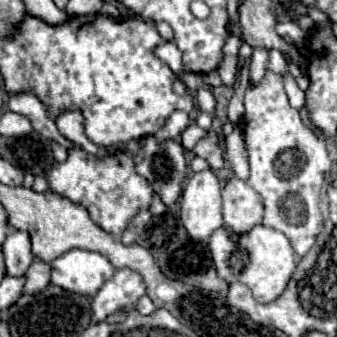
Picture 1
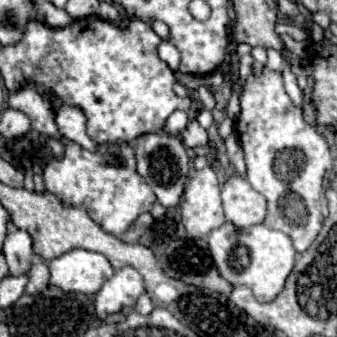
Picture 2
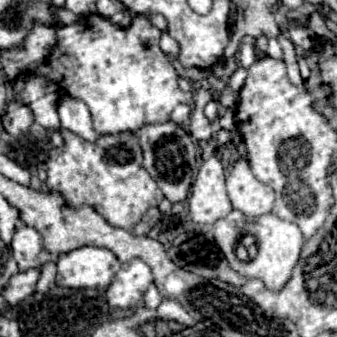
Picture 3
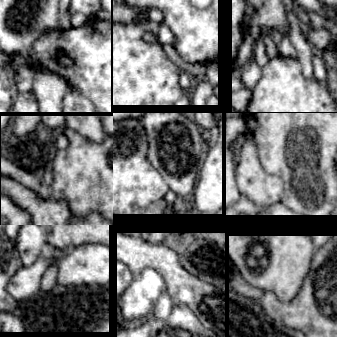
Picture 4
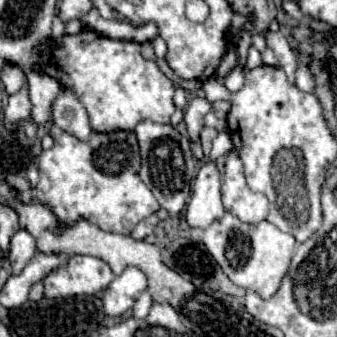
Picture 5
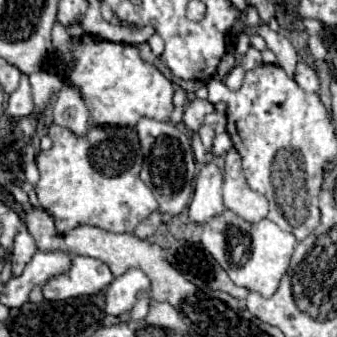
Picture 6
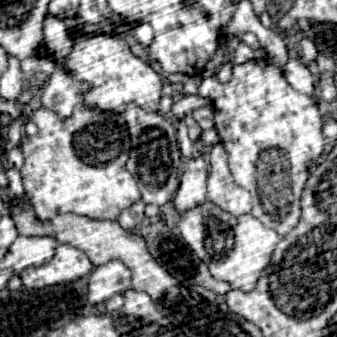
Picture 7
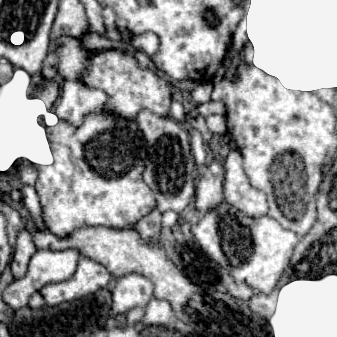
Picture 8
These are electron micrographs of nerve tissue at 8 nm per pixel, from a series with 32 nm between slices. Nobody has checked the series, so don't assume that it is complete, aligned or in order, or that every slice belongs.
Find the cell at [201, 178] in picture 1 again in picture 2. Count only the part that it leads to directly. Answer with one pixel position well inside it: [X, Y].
[202, 211]

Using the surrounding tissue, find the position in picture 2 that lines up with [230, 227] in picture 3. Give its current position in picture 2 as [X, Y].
[223, 236]

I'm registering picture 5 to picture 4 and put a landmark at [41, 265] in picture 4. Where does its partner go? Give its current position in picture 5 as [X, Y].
[30, 273]

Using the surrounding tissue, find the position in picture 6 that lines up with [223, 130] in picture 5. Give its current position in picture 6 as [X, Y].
[223, 130]

